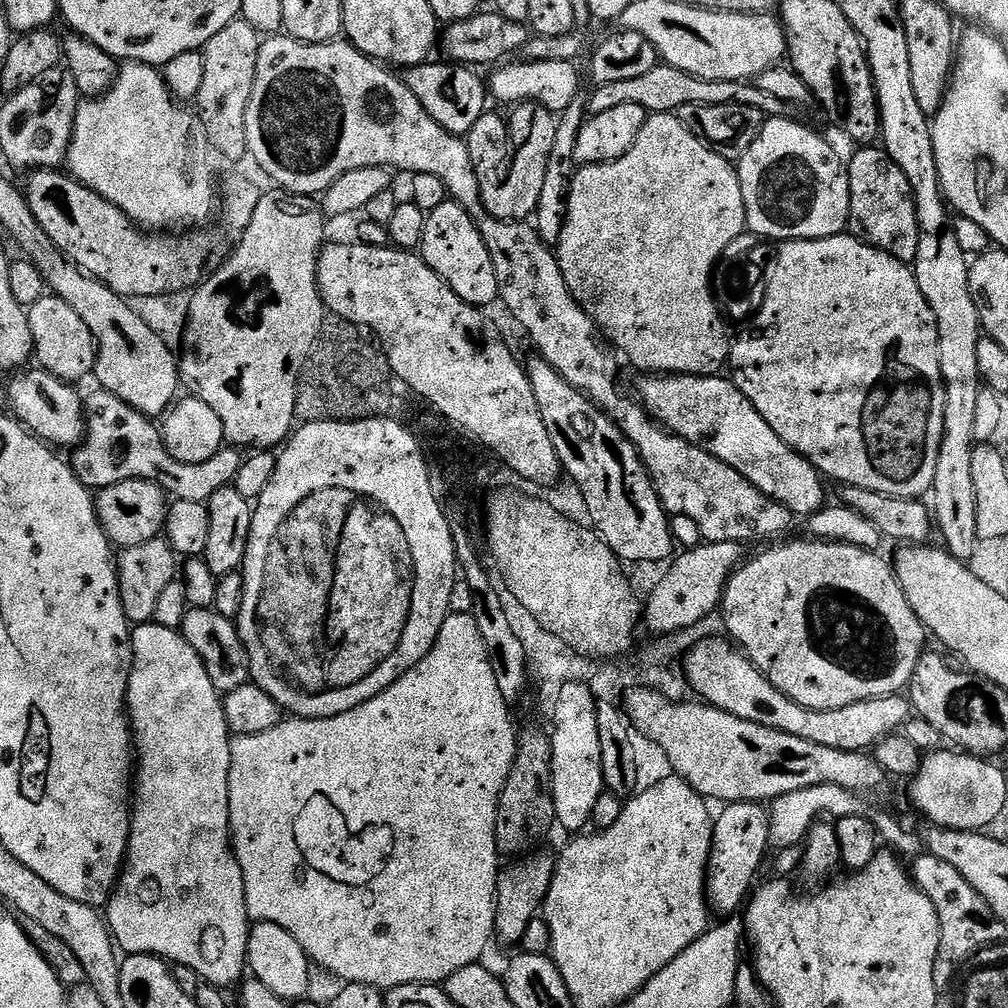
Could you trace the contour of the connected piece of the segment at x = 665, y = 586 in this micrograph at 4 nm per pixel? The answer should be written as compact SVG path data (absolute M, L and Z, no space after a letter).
M734 542L702 543L697 548L681 551L667 565L664 577L652 588L648 604L643 605L642 620L653 628L653 633L665 634L692 627L721 607L724 588L732 573L745 559L745 545Z

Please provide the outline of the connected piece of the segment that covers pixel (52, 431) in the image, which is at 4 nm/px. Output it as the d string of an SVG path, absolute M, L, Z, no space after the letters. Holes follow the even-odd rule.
M40 366L33 372L21 371L7 385L8 399L15 419L19 420L34 436L49 445L69 444L75 446L84 438L84 400L75 392L73 385L60 380L52 372ZM21 375L21 376L20 376ZM13 408L13 409L12 409ZM16 411L16 412L15 412Z

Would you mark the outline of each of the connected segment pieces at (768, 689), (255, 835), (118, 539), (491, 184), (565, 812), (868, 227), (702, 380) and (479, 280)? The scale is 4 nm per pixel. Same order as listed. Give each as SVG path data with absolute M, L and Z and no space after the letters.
M724 638L697 642L684 656L682 672L687 679L687 687L692 692L696 691L703 703L712 704L718 710L726 710L744 721L758 722L759 725L794 734L816 745L846 749L848 752L865 751L873 747L888 735L899 731L912 714L911 703L900 694L872 698L828 711L807 709L782 694L746 655Z
M453 611L449 614L446 622L442 622L442 630L438 634L430 654L426 654L426 658L422 658L422 662L418 662L416 668L402 674L402 678L398 678L398 682L394 682L386 690L382 690L382 694L370 698L370 702L362 702L362 706L354 706L354 710L346 710L346 714L338 714L332 718L318 718L317 720L285 718L280 721L278 726L274 726L274 730L262 730L262 734L238 736L232 740L232 765L230 766L230 778L228 779L230 831L232 833L232 846L240 863L242 878L244 879L244 893L246 894L249 921L259 922L265 920L290 930L290 934L294 934L294 938L298 938L298 942L307 954L309 961L317 969L325 968L326 971L333 972L340 979L340 982L369 984L381 990L406 986L407 984L435 984L440 986L458 970L477 963L481 959L480 955L487 950L488 943L493 943L496 908L494 893L498 871L495 822L498 814L499 798L511 767L514 765L518 728L512 725L512 716L508 713L510 705L507 700L502 698L502 690L498 690L498 682L494 679L494 666L490 666L490 654L486 650L486 642L482 642L482 633L478 631L476 617L467 611L464 612Z
M127 480L126 482L114 482L114 486L106 486L99 489L94 496L96 513L100 519L108 543L117 549L129 548L130 546L142 546L142 542L150 542L157 539L164 531L164 523L168 517L168 505L170 497L152 480Z
M535 102L515 105L509 116L492 111L485 111L466 137L470 162L480 187L480 201L494 218L527 221L544 196L548 163L556 148L557 117Z
M574 680L562 689L559 695L557 706L550 712L552 728L550 737L552 742L552 786L554 810L556 811L557 825L565 828L568 834L580 834L585 831L584 827L592 824L594 806L598 798L604 793L605 785L602 772L602 751L601 743L598 740L598 718L596 717L597 697L593 696L592 689L587 683Z
M864 146L847 161L850 182L851 219L860 223L863 239L873 248L880 248L886 254L898 258L903 264L915 265L920 241L920 227L916 217L916 203L912 197L912 187L894 166L894 162L884 153L883 147Z
M648 374L643 379L638 400L657 424L738 470L738 474L762 490L762 494L787 506L793 517L807 518L825 507L825 477L805 456L795 452L782 442L782 438L778 438L778 434L774 434L774 430L770 430L766 418L754 410L750 398L746 398L731 379L720 374Z
M449 198L438 206L438 210L427 213L424 221L424 233L418 249L419 255L462 298L467 304L485 306L496 304L500 295L498 274L494 274L494 262L490 262L490 250L486 250L486 242L482 242L482 234L478 230L476 220L464 207Z

